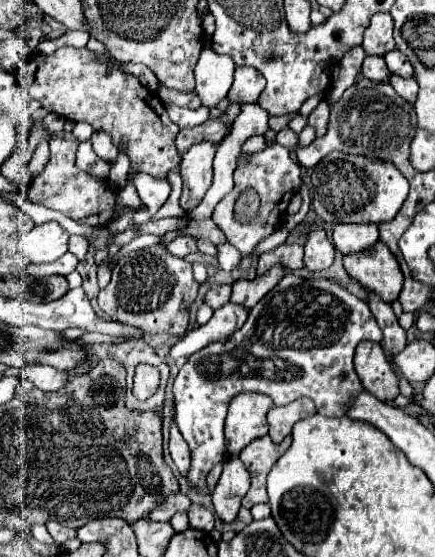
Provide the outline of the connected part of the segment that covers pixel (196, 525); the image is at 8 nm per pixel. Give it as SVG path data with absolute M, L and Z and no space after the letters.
M193 503L187 511L189 525L193 529L211 532L214 528L214 514L203 505Z

